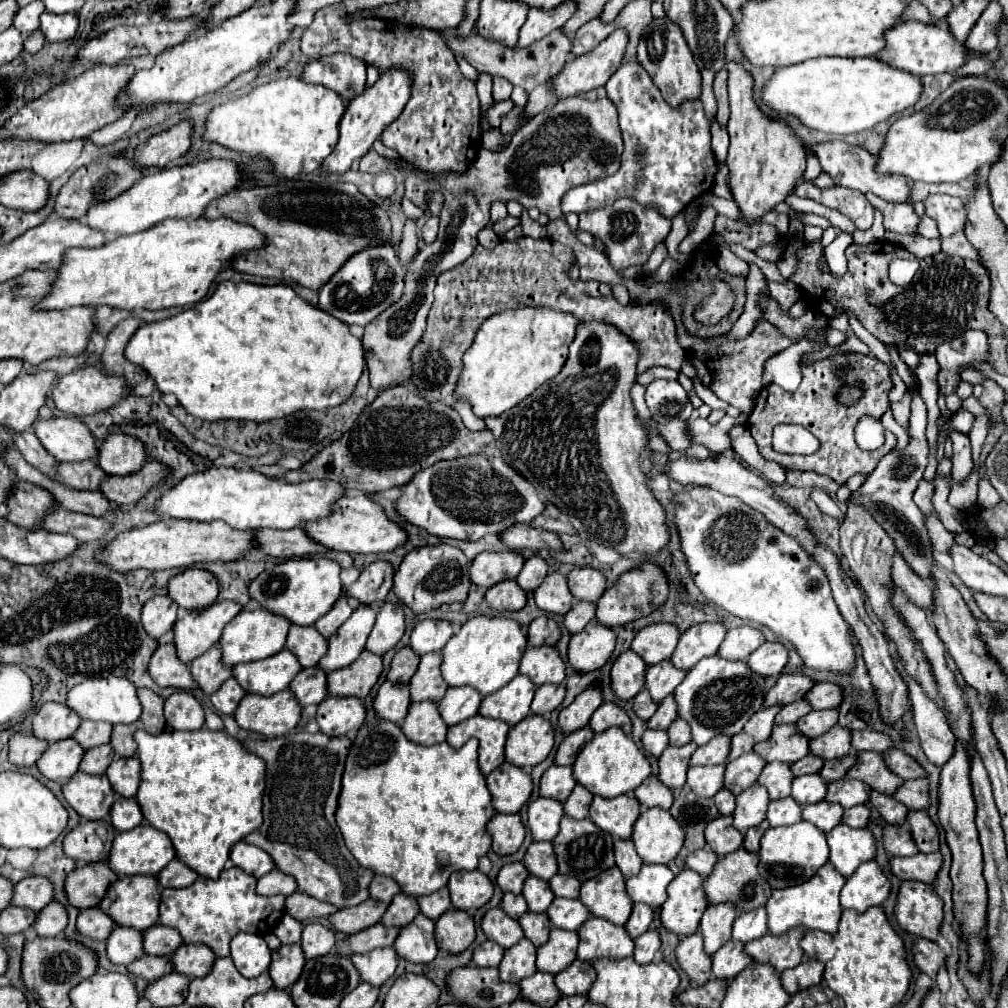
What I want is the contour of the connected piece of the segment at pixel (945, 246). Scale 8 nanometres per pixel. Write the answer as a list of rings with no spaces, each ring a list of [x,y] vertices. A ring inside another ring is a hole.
[[[956,233],[954,237],[948,237],[948,239],[940,239],[942,241],[942,251],[948,253],[948,255],[956,255],[956,257],[962,257],[962,259],[972,259],[972,261],[980,261],[980,253],[978,249],[966,239],[964,233]]]

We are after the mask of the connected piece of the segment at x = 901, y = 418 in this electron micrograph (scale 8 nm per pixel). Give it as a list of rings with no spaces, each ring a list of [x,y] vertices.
[[[910,391],[906,393],[906,397],[904,397],[902,403],[892,405],[892,415],[894,415],[896,423],[898,423],[906,433],[910,433],[910,425],[908,425],[908,417],[910,417]]]

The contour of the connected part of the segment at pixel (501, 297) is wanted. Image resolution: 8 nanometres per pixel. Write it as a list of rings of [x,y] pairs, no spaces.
[[[522,235],[514,241],[502,239],[494,249],[484,249],[478,245],[464,263],[444,271],[436,281],[426,333],[422,343],[418,343],[412,353],[412,383],[418,387],[420,395],[424,395],[428,401],[444,401],[452,397],[462,373],[462,355],[472,345],[482,321],[498,311],[520,309],[526,305],[546,305],[564,313],[572,313],[580,323],[600,319],[610,321],[636,341],[642,353],[642,359],[638,361],[638,373],[654,365],[680,371],[682,347],[678,343],[676,323],[668,307],[662,301],[652,301],[646,305],[620,305],[612,295],[610,285],[600,281],[572,281],[568,273],[573,261],[574,253],[569,247],[550,239],[532,239]]]

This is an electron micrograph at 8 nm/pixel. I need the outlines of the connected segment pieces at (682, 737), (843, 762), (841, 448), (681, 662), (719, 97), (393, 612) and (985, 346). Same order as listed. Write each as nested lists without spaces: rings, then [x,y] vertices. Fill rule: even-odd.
[[[682,719],[672,721],[672,725],[668,727],[668,741],[674,747],[680,747],[680,745],[686,745],[686,743],[692,741],[690,727],[686,725],[686,721],[682,721]]]
[[[850,753],[850,755],[846,755],[846,757],[840,757],[840,759],[834,759],[834,761],[826,761],[818,775],[820,775],[824,781],[828,781],[828,783],[838,781],[838,779],[844,777],[846,769],[850,769],[850,765],[854,765],[854,761],[856,761],[856,753]]]
[[[838,353],[820,361],[802,361],[802,382],[800,387],[790,393],[780,389],[778,385],[766,385],[762,389],[762,401],[760,393],[756,397],[756,407],[752,415],[748,417],[748,427],[752,431],[752,437],[762,453],[762,457],[772,459],[780,463],[782,467],[796,465],[796,469],[804,471],[816,471],[818,475],[832,477],[836,483],[846,483],[846,479],[854,473],[870,473],[878,461],[894,447],[896,437],[888,430],[885,431],[884,445],[876,451],[864,451],[854,441],[854,429],[860,417],[864,415],[884,415],[890,409],[890,389],[892,389],[892,377],[888,367],[874,359],[874,355],[862,355],[862,353]],[[848,383],[860,383],[862,385],[862,397],[854,401],[852,405],[844,405],[838,401],[838,393]],[[778,423],[798,423],[806,427],[810,433],[814,433],[820,439],[820,449],[812,455],[786,455],[778,453],[772,447],[772,429]]]
[[[702,623],[694,625],[680,635],[680,641],[670,657],[670,663],[676,669],[688,671],[694,667],[702,657],[716,655],[726,629],[720,623]]]
[[[722,69],[722,71],[718,71],[716,73],[716,77],[714,77],[714,95],[716,95],[716,101],[718,101],[718,123],[724,127],[726,125],[726,121],[728,121],[728,115],[730,115],[730,111],[728,111],[728,89],[726,89],[726,79],[728,79],[728,71],[726,69]]]
[[[384,603],[378,609],[376,623],[366,641],[366,649],[374,655],[384,655],[400,641],[400,637],[404,635],[404,629],[406,629],[406,621],[404,621],[402,605]]]
[[[966,331],[954,341],[946,341],[936,349],[936,359],[940,365],[938,385],[940,395],[954,393],[960,383],[960,369],[972,361],[988,361],[990,365],[990,343],[988,335],[982,331]]]

